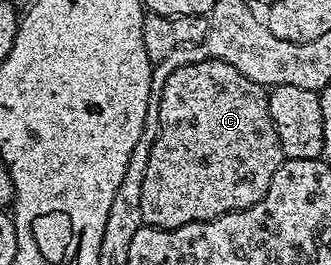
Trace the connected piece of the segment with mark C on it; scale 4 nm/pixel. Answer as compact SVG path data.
M202 59L196 63L185 65L173 73L169 73L169 77L161 89L159 129L155 133L155 140L145 165L145 177L141 185L141 217L146 226L160 227L161 229L177 229L181 225L200 223L206 219L216 219L230 211L240 211L246 207L252 207L257 205L257 201L261 201L261 197L265 197L265 193L269 189L269 181L273 181L273 173L277 173L279 164L285 158L279 144L279 138L275 132L275 126L269 117L268 94L268 88L263 87L259 83L249 81L249 77L245 77L237 69L233 69L233 65L229 65L220 59Z

